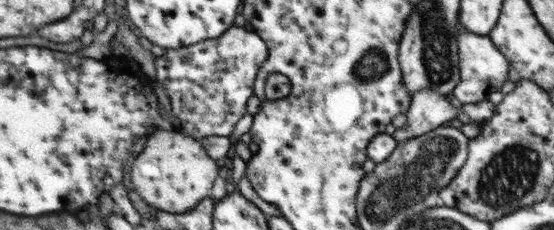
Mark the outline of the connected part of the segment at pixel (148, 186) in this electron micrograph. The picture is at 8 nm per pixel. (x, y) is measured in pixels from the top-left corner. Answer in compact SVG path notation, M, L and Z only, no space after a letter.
M171 127L153 131L135 158L130 171L134 191L158 211L181 214L194 209L200 199L210 195L220 168L208 157L201 140Z

